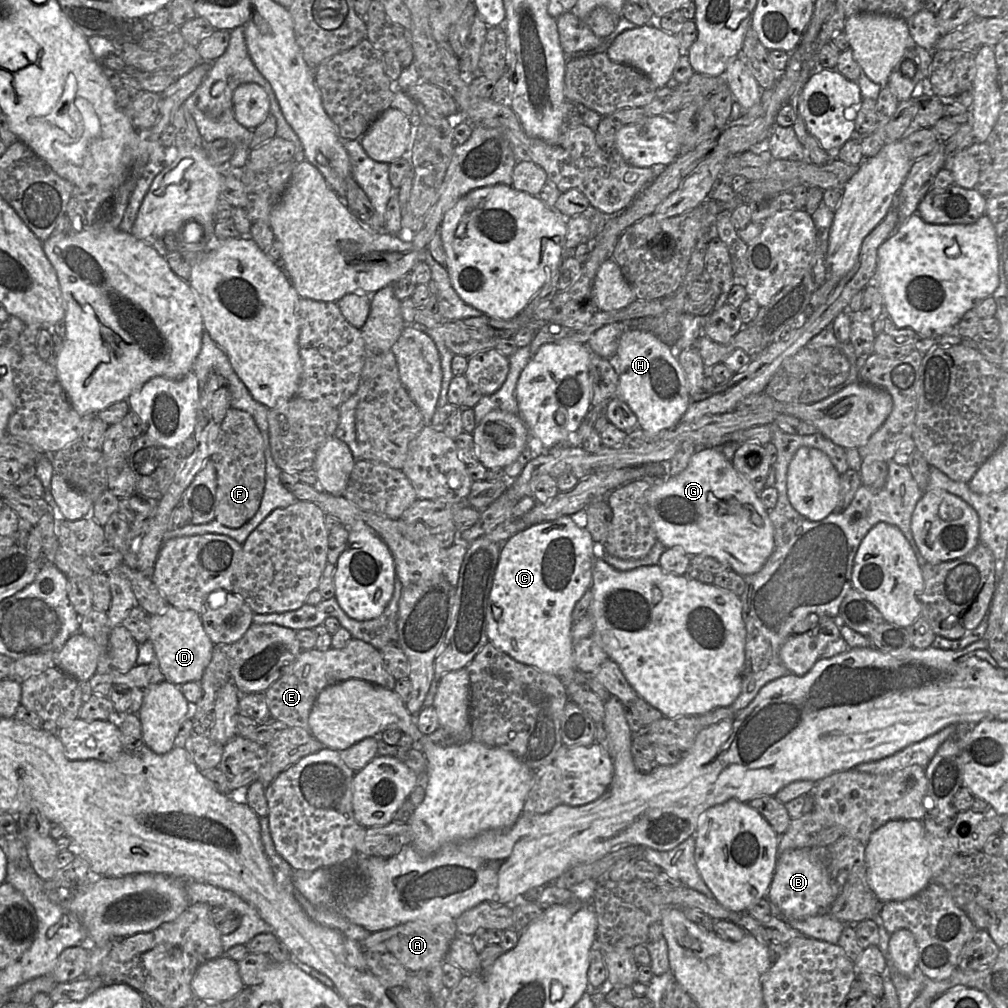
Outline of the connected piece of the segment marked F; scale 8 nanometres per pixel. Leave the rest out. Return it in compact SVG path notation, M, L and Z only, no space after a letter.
M231 407L221 423L210 455L217 475L217 508L215 518L223 526L237 529L258 511L265 487L263 439L253 417Z

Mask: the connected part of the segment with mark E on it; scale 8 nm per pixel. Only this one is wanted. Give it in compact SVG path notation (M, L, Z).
M352 638L341 649L331 647L326 651L315 648L302 650L283 670L279 679L264 692L271 718L289 728L302 728L310 732L309 715L320 692L348 679L361 679L391 690L397 681L386 669L380 651L360 639Z

